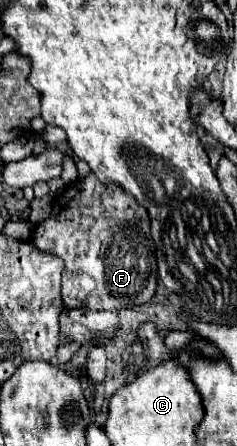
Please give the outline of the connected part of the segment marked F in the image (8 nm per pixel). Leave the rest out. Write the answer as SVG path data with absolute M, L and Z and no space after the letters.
M92 172L56 196L52 214L36 224L32 244L64 260L62 300L68 308L122 310L154 296L158 266L148 212L122 186L96 182Z

